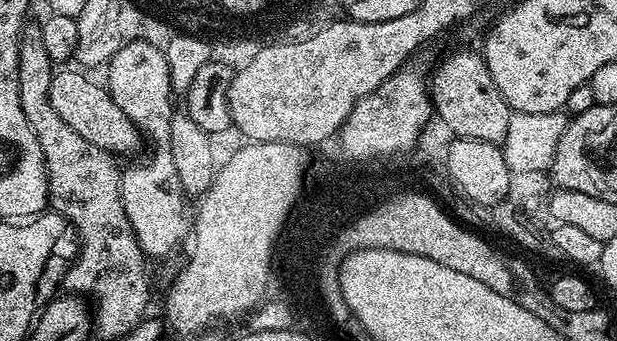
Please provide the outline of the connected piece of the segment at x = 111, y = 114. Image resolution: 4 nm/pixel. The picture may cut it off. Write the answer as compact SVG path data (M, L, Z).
M59 68L51 75L49 84L49 96L53 108L57 108L57 116L69 124L69 128L74 128L80 136L85 136L89 144L97 144L97 148L107 150L109 153L122 156L122 154L135 154L139 150L141 135L138 128L131 123L117 108L113 100L111 91L106 85L94 82L91 78L86 78L84 71L79 68Z

